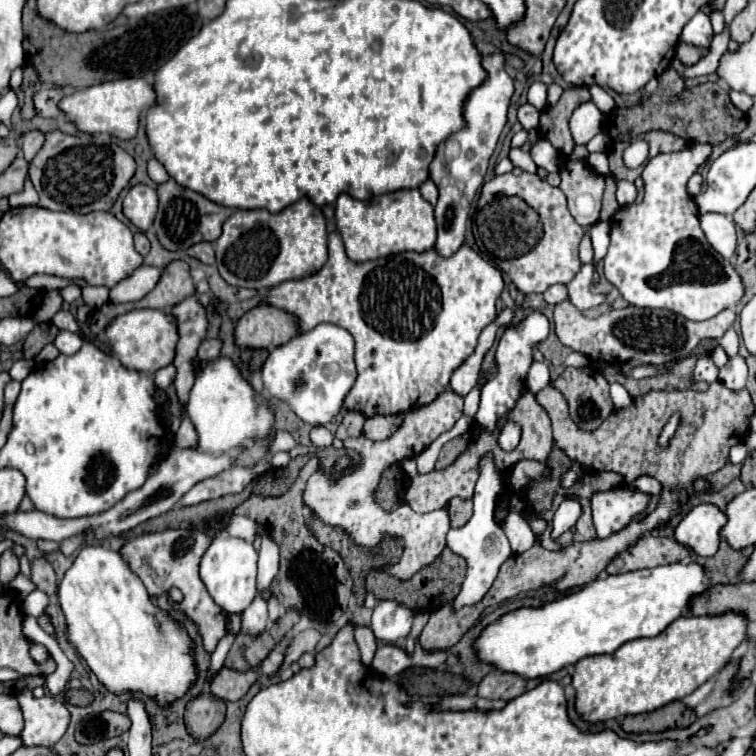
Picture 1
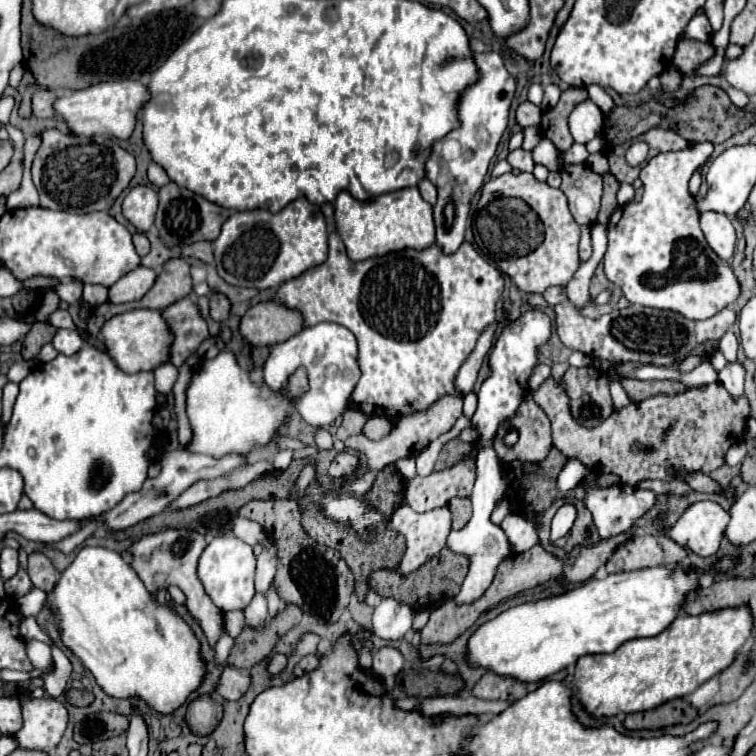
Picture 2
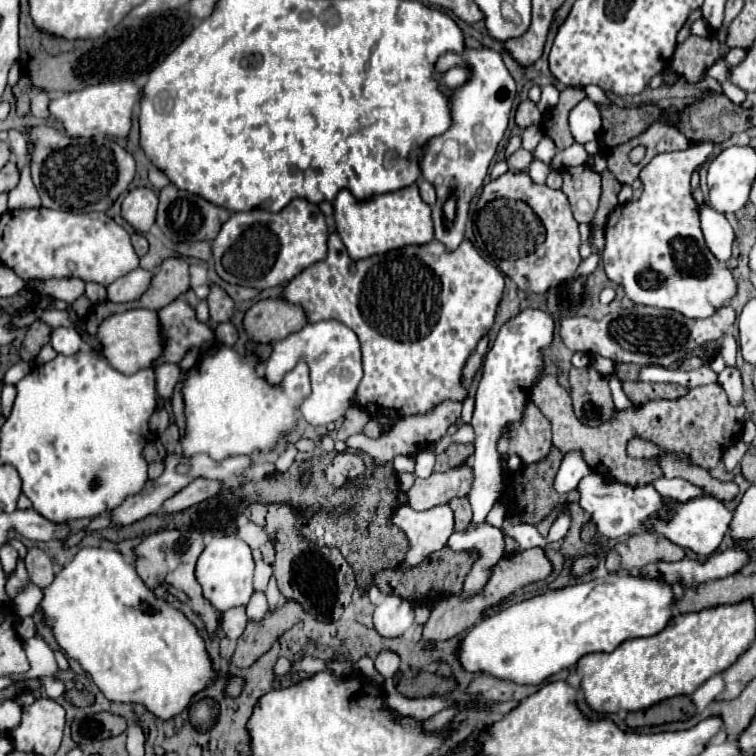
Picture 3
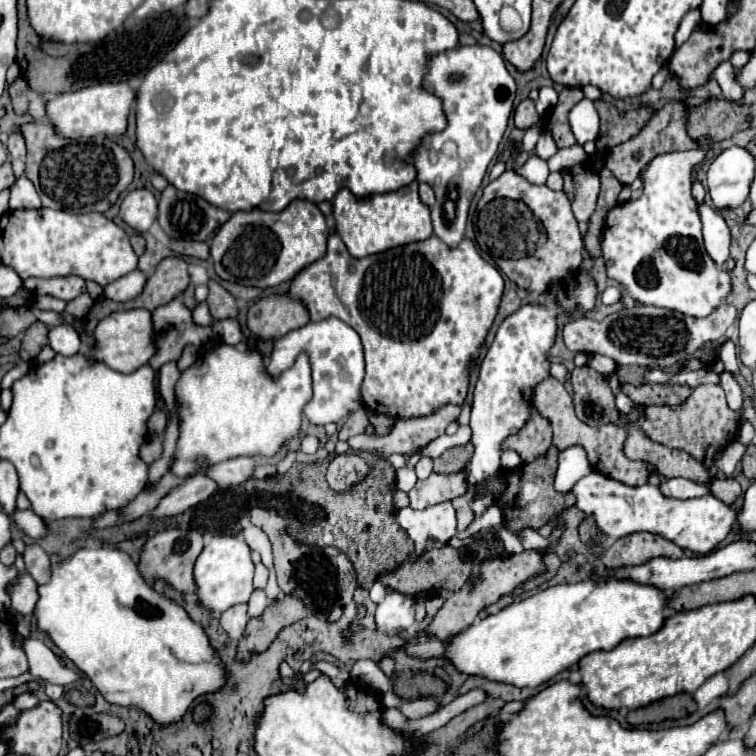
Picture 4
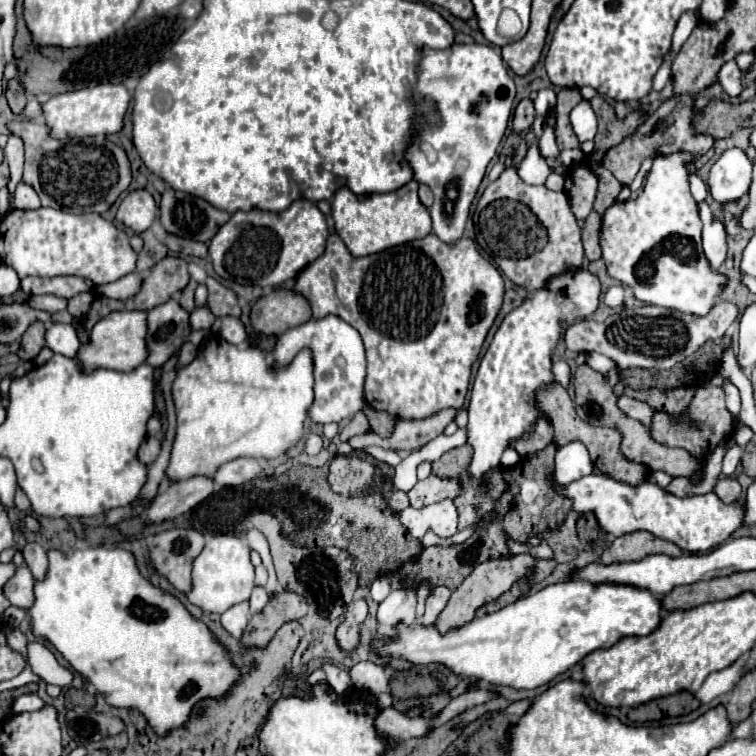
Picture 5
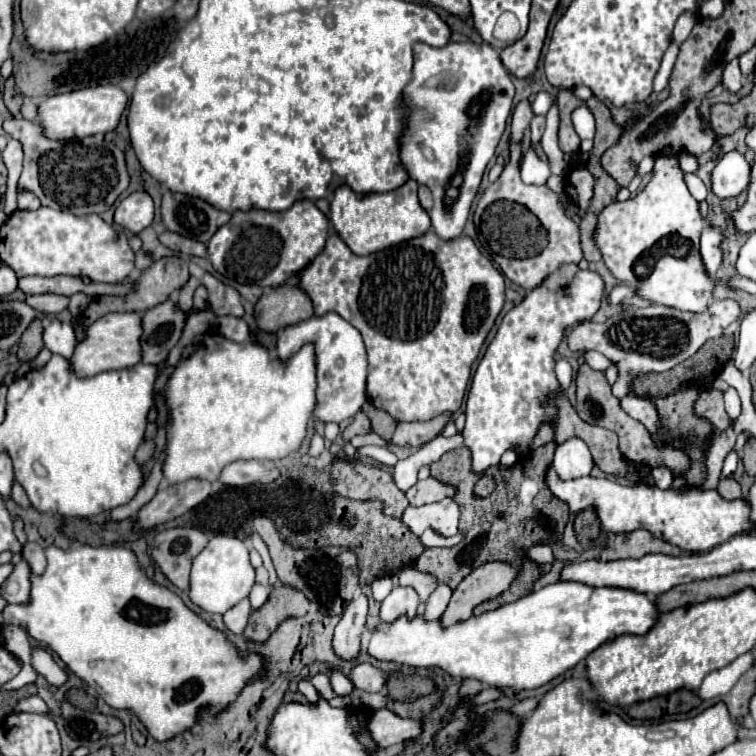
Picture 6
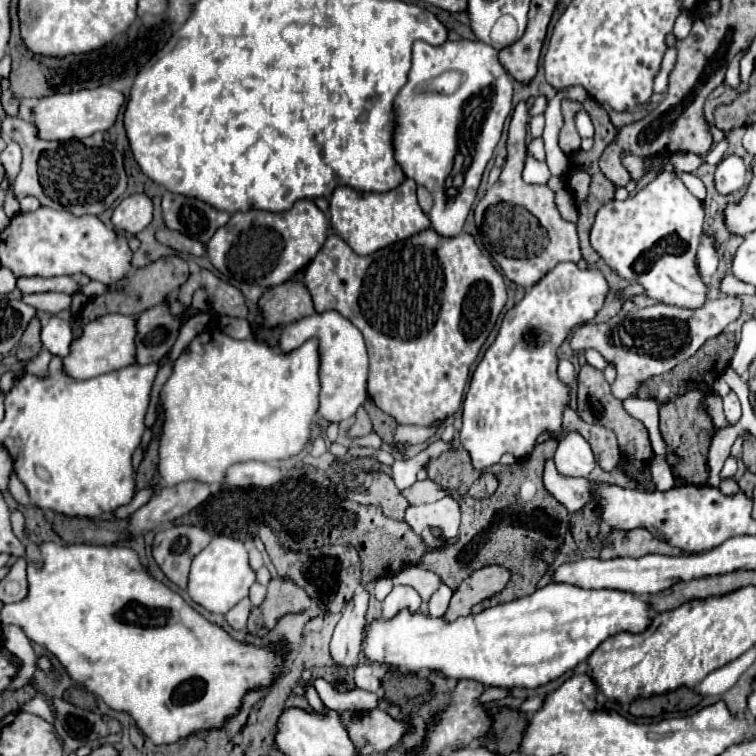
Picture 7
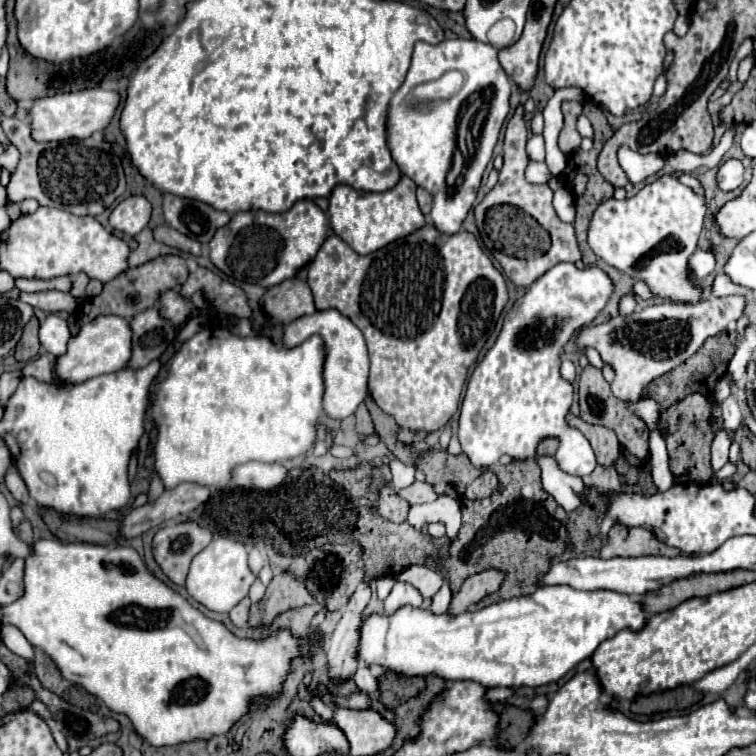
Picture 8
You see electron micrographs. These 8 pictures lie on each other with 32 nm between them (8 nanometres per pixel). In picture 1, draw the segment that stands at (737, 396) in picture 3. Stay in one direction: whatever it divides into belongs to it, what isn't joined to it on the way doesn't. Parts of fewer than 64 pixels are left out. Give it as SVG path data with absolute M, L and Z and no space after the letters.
M740 356L728 360L728 364L724 368L720 368L720 382L724 382L724 386L734 392L744 390L746 376L748 376L748 368L746 368L744 358L740 358Z

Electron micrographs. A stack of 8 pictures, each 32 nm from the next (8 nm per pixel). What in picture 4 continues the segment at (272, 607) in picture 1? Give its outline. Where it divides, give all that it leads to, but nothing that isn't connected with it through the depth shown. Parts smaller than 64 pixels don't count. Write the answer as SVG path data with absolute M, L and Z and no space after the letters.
M275 571L272 574L269 574L269 579L267 582L267 586L265 588L265 592L269 601L276 602L276 600L280 600L284 593L281 591L280 587L278 586L277 577Z

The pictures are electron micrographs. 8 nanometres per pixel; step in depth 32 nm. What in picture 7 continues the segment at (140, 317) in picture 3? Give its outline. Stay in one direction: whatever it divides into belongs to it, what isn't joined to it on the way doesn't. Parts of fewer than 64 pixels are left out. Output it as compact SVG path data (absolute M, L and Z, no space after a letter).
M108 314L108 316L96 318L94 322L84 326L80 338L72 340L70 354L62 358L64 374L72 376L74 380L88 380L88 378L94 378L94 376L106 374L106 372L114 372L114 370L134 364L134 360L136 360L134 336L136 336L136 318L134 316Z

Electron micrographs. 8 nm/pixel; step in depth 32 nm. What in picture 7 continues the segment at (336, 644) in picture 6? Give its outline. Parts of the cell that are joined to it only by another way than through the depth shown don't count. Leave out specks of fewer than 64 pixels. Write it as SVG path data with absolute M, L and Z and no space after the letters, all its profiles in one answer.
M364 586L352 596L344 614L334 630L330 640L330 658L338 668L354 670L360 664L360 650L362 650L362 630L366 624L366 608L368 608L368 590Z

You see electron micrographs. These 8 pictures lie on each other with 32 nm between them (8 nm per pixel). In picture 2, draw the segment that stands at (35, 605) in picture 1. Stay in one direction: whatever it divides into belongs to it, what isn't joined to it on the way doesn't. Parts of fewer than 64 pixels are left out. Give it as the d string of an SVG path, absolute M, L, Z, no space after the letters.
M32 588L28 594L16 598L16 610L22 616L36 616L44 608L44 590Z

